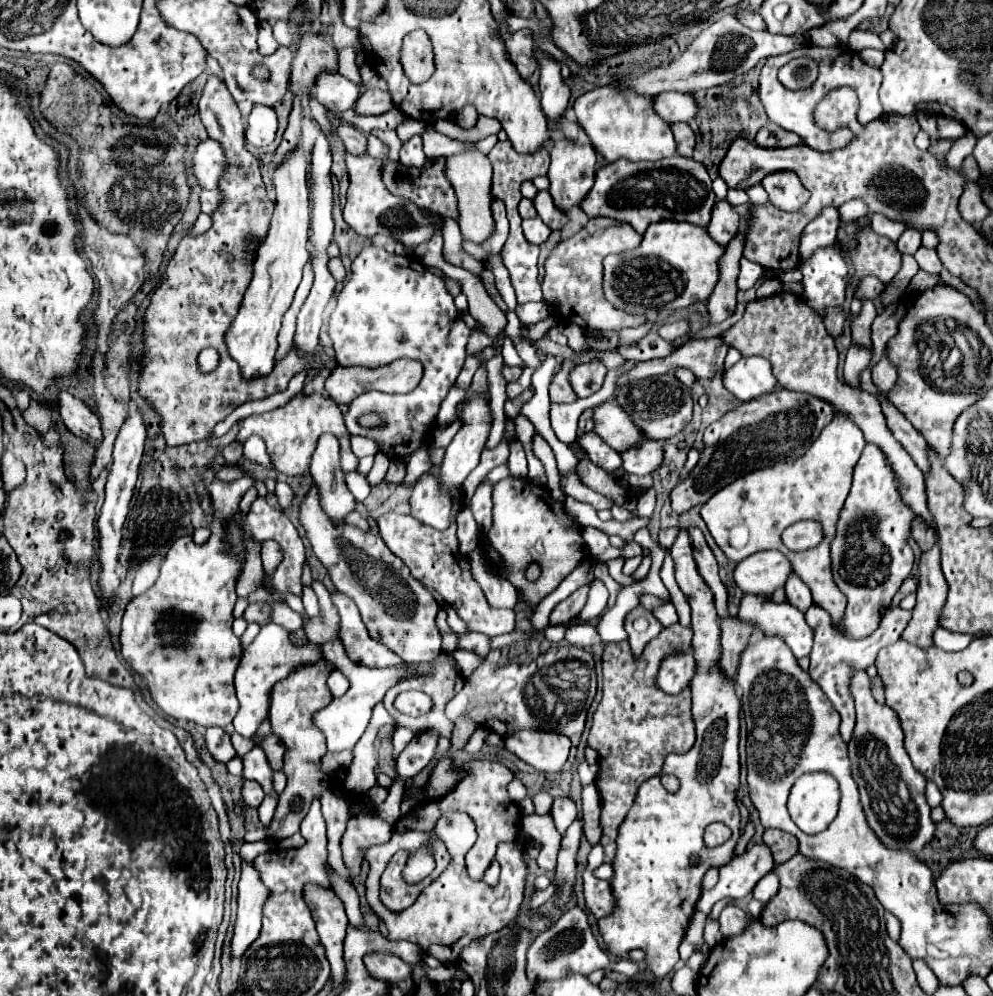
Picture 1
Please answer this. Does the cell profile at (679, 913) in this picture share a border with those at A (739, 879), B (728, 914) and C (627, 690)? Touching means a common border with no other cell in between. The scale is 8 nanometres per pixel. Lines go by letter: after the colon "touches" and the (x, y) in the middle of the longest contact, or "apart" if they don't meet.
A: touches (697, 900)
B: apart
C: touches (658, 774)

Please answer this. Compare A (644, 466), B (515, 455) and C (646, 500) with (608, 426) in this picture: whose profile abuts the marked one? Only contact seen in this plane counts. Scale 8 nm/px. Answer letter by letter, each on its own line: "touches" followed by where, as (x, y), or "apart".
A: touches (634, 447)
B: apart
C: apart

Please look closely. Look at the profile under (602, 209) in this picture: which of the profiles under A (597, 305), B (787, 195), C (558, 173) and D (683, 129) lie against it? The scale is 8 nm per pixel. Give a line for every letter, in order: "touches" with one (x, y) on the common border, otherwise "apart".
A: touches (619, 221)
B: apart
C: touches (590, 189)
D: touches (684, 156)

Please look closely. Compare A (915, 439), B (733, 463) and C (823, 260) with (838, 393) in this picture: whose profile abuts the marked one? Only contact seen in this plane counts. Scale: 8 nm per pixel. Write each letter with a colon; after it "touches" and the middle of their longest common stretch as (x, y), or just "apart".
A: touches (898, 440)
B: touches (810, 394)
C: touches (810, 305)

